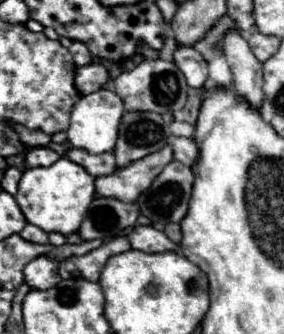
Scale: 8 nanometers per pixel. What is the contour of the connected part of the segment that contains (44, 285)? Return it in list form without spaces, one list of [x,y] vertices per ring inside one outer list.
[[[36,257],[24,267],[24,281],[32,289],[50,289],[60,281],[58,275],[58,263],[48,257]]]

